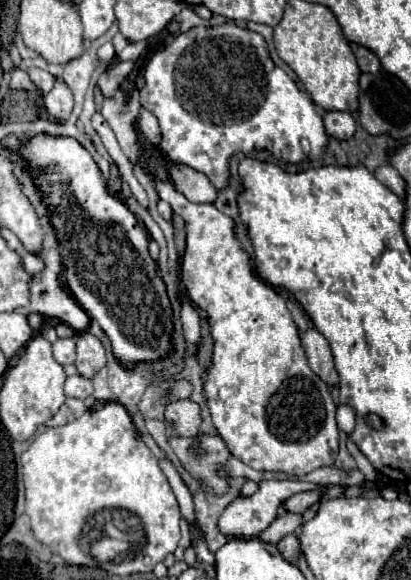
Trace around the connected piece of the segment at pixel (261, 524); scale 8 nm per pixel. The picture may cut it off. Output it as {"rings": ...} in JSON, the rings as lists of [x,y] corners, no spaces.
{"rings":[[[263,480],[257,484],[257,492],[247,496],[247,498],[235,498],[221,514],[219,518],[219,530],[225,536],[257,536],[259,532],[263,532],[273,520],[275,520],[275,510],[279,508],[279,504],[297,494],[297,492],[305,492],[305,490],[315,490],[319,488],[317,484],[311,482],[295,482],[295,480]]]}

